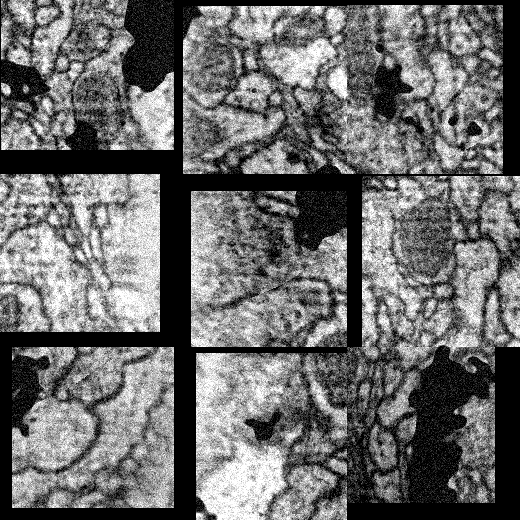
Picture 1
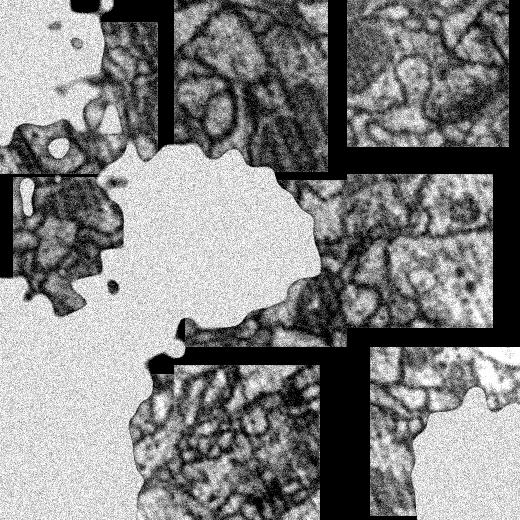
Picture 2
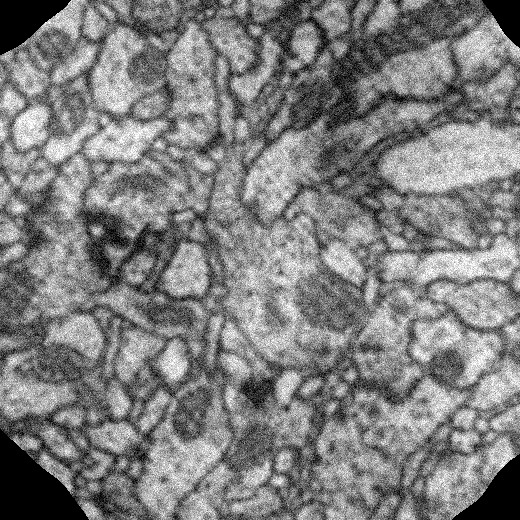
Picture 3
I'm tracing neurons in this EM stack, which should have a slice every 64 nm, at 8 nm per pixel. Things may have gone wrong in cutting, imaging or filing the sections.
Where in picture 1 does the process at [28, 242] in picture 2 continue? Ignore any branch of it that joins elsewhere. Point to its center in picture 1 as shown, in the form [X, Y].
[494, 332]

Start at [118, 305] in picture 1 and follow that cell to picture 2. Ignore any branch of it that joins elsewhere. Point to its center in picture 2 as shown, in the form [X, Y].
[216, 122]

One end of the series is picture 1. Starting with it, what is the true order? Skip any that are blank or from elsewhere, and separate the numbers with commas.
1, 3, 2

